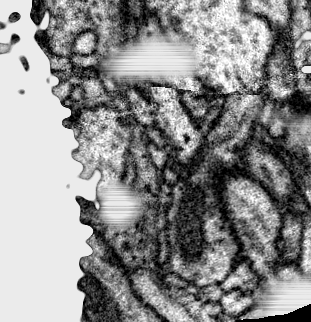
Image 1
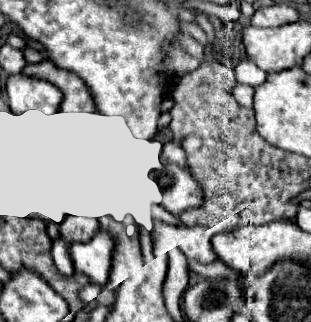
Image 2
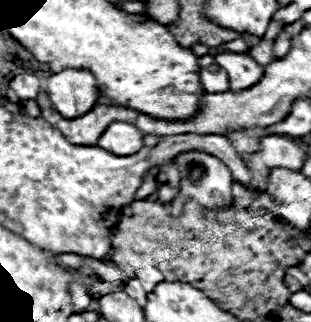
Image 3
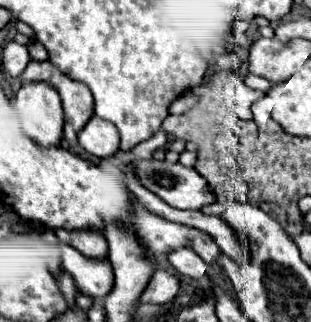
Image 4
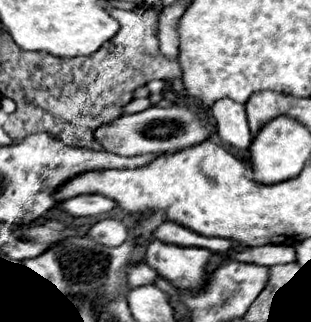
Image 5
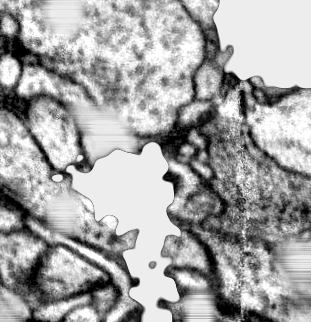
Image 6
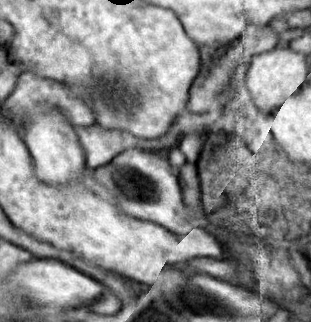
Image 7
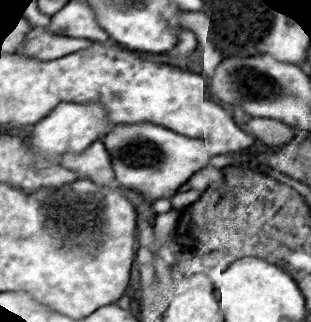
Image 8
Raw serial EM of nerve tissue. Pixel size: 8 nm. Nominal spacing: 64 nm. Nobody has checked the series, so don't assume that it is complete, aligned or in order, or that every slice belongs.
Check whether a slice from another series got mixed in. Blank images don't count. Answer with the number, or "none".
1

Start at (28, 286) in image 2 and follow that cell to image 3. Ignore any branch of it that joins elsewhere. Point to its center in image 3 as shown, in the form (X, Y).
(244, 1)

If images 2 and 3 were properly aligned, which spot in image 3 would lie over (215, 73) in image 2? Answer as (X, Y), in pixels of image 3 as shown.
(125, 261)

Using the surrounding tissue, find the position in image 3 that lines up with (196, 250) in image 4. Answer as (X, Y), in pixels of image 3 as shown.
(276, 163)

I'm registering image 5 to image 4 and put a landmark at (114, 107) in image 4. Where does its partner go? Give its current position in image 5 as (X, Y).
(232, 85)

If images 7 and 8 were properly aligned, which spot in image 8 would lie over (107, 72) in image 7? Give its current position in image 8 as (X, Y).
(59, 229)

